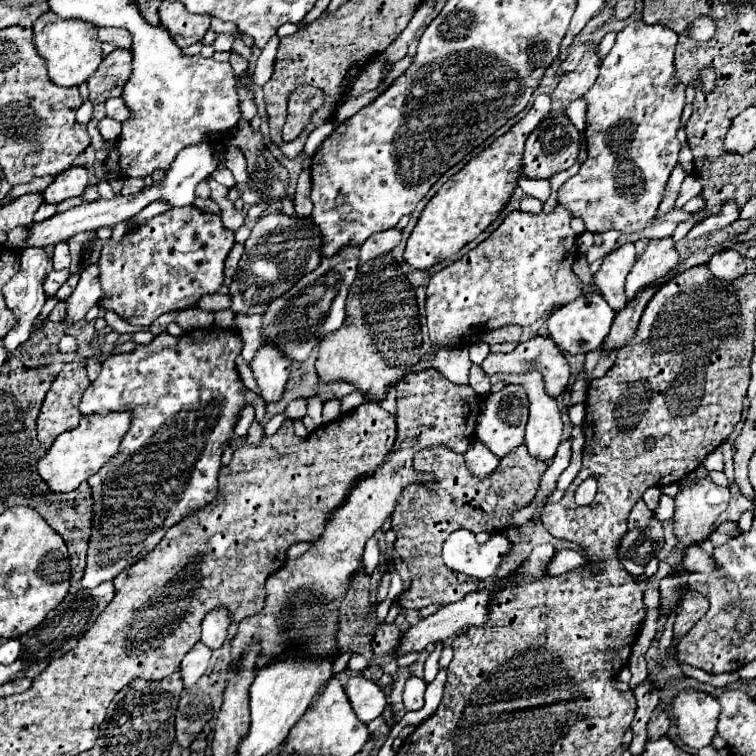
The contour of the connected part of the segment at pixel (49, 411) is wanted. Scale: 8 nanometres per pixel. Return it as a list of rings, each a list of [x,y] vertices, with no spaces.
[[[83,362],[65,364],[55,378],[37,420],[39,442],[49,448],[53,440],[79,424],[79,400],[91,380]]]

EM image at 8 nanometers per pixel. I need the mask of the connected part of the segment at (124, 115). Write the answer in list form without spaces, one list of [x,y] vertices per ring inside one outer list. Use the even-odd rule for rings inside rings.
[[[111,98],[105,102],[105,110],[107,110],[107,116],[117,120],[117,122],[127,122],[131,118],[131,110],[127,108],[125,100],[123,98]]]

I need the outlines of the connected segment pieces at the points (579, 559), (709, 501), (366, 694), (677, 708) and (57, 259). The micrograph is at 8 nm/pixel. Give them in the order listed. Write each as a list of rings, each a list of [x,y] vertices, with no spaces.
[[[561,548],[561,550],[555,550],[555,554],[548,564],[547,574],[549,576],[559,576],[559,574],[569,572],[573,568],[579,568],[583,564],[585,564],[585,558],[577,550]]]
[[[691,472],[685,478],[687,484],[681,484],[681,492],[675,498],[675,516],[673,516],[673,530],[677,536],[677,546],[681,548],[681,554],[687,552],[687,548],[691,546],[699,546],[701,542],[709,540],[709,536],[715,532],[715,520],[719,518],[721,512],[725,512],[727,504],[729,504],[729,488],[717,486],[709,480],[709,476],[697,476],[695,472]]]
[[[363,676],[349,678],[349,682],[343,686],[343,690],[345,690],[357,718],[363,720],[365,724],[375,720],[377,716],[381,716],[387,706],[385,692],[373,680],[367,680]]]
[[[705,692],[679,694],[673,702],[673,712],[679,736],[689,748],[699,750],[711,744],[719,718],[719,702],[713,696]]]
[[[67,242],[55,244],[53,268],[55,268],[55,270],[63,270],[63,268],[69,268],[69,264],[71,264],[71,256],[69,256],[69,246],[67,246]]]

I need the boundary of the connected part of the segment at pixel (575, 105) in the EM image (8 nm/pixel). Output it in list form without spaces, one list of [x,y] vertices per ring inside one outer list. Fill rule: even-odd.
[[[575,100],[575,102],[567,104],[567,108],[565,108],[565,114],[575,124],[577,130],[585,130],[585,110],[587,110],[587,106],[583,100]]]

